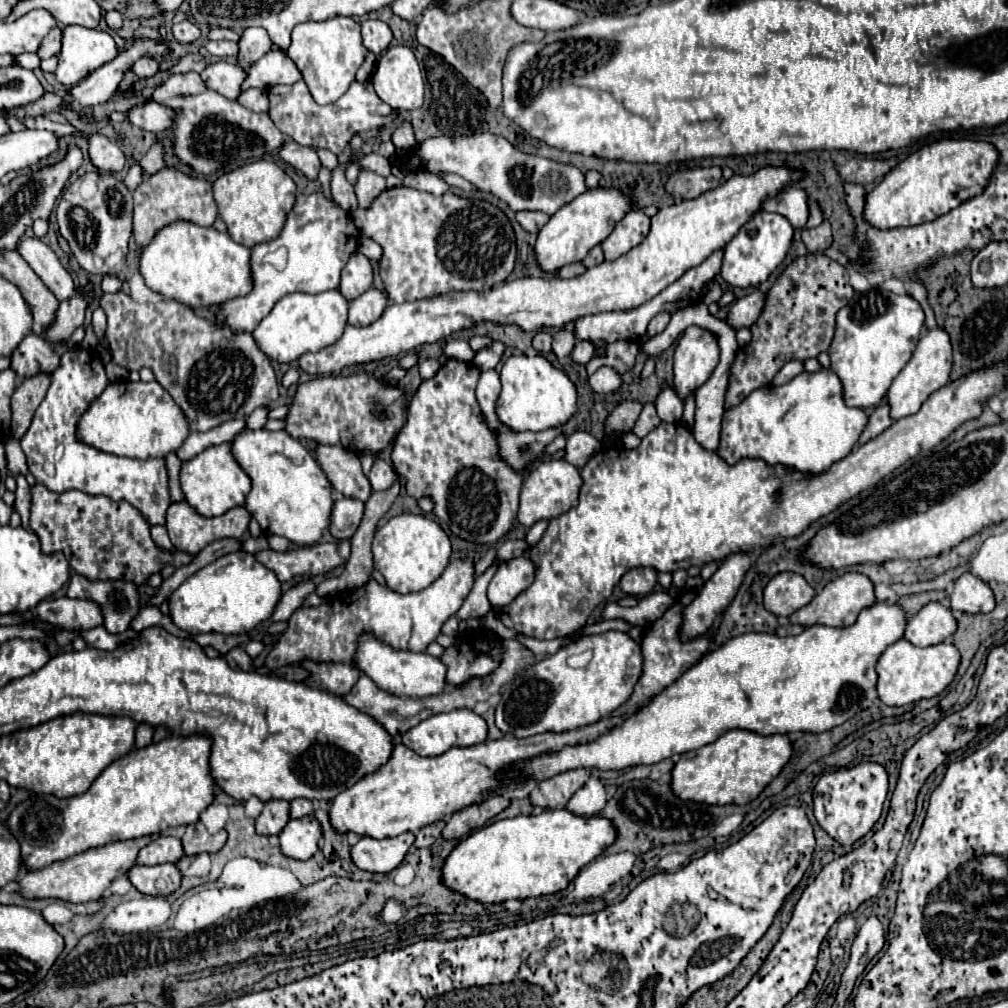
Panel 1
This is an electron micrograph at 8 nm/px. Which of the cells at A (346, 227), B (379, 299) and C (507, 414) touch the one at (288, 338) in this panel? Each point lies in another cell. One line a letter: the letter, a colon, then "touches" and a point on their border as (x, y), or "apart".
A: touches (291, 293)
B: touches (347, 313)
C: apart

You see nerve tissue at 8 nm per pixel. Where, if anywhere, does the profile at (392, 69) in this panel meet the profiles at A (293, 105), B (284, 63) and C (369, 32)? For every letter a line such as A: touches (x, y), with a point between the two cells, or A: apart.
A: touches (379, 96)
B: apart
C: touches (385, 50)

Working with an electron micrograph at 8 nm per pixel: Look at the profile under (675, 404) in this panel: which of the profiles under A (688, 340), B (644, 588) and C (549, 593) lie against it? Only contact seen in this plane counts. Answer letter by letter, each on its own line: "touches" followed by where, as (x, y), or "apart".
A: touches (677, 395)
B: apart
C: touches (670, 422)

